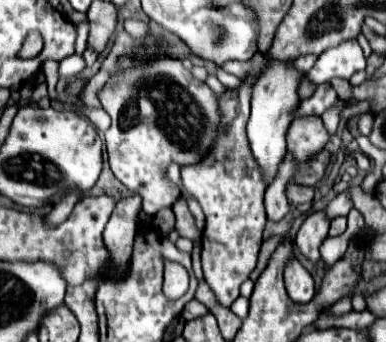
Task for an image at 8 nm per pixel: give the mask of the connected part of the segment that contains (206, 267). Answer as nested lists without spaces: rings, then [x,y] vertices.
[[[249,73],[243,83],[237,89],[227,89],[223,95],[219,95],[219,139],[215,139],[215,147],[211,147],[209,155],[203,157],[203,163],[195,163],[195,167],[181,167],[181,179],[187,191],[199,201],[205,213],[205,229],[203,229],[203,275],[209,287],[215,291],[221,305],[231,307],[231,303],[239,297],[239,287],[243,281],[249,279],[249,273],[255,269],[257,253],[263,243],[263,229],[265,229],[265,207],[263,207],[263,175],[259,175],[259,167],[255,167],[255,157],[251,155],[251,147],[247,143],[247,119],[249,119],[249,99],[251,91],[247,87],[253,87],[253,73]]]

